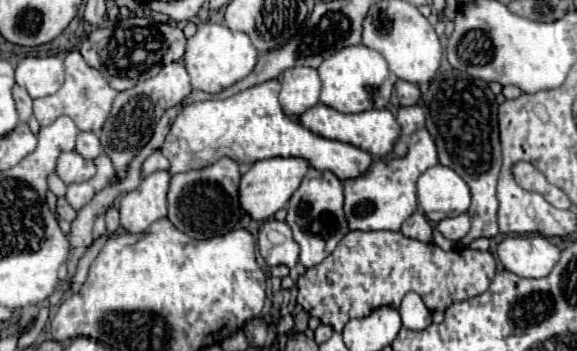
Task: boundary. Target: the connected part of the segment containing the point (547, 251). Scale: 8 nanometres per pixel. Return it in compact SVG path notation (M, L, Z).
M508 236L498 246L498 258L522 278L544 278L560 260L560 248L544 236Z

